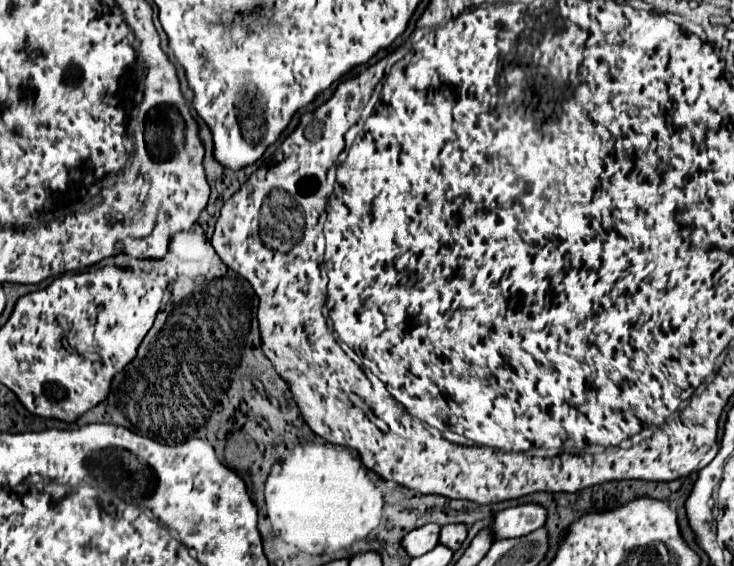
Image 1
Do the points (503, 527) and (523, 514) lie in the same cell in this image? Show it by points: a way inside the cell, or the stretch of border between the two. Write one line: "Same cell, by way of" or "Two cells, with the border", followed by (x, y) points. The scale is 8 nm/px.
Same cell, by way of (516, 530)

